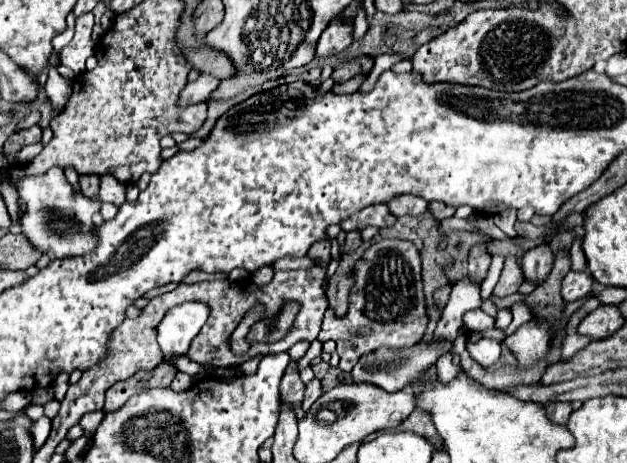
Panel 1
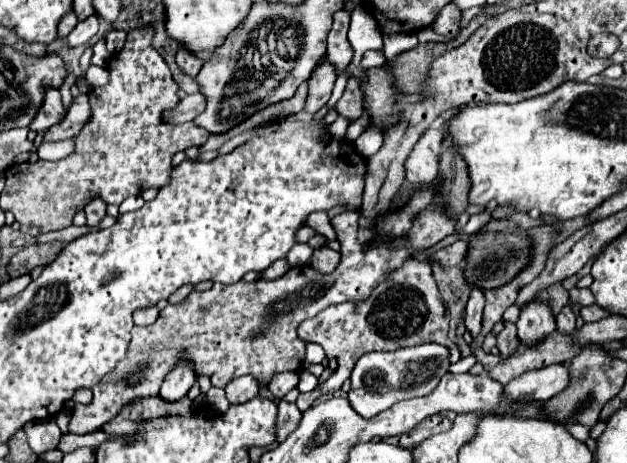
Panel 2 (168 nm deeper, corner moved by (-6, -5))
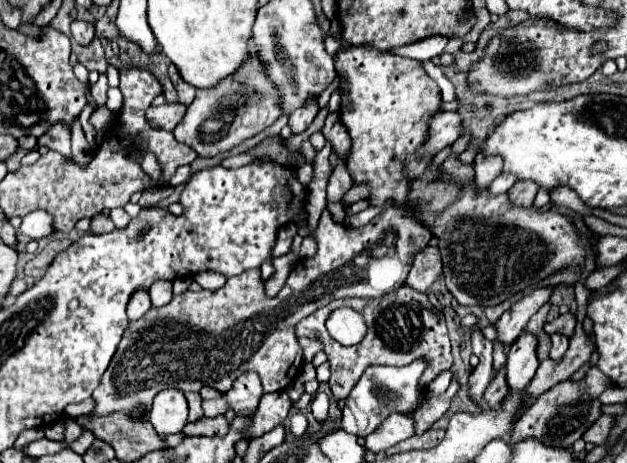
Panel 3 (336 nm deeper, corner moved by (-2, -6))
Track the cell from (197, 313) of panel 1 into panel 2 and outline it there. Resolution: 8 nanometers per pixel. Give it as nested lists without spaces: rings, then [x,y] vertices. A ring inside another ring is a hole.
[[[182,355],[178,359],[178,363],[174,365],[174,369],[166,375],[162,389],[160,389],[160,397],[166,401],[182,399],[188,393],[188,389],[192,387],[192,383],[196,383],[194,375],[196,375],[194,365],[188,359],[184,359],[184,355]]]

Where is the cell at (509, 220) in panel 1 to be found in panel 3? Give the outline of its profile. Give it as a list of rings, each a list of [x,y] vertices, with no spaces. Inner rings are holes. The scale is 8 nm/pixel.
[[[552,334],[552,350],[550,350],[550,358],[554,362],[560,362],[564,358],[564,352],[568,350],[568,338],[562,334]]]

